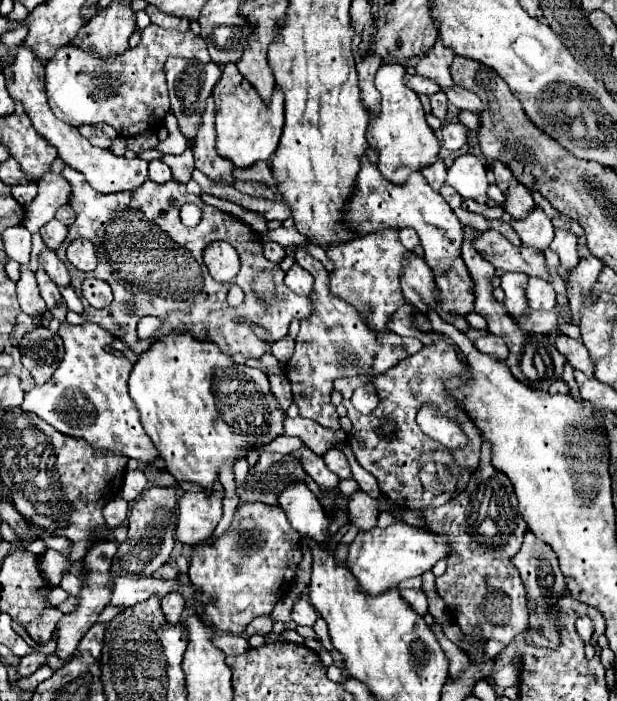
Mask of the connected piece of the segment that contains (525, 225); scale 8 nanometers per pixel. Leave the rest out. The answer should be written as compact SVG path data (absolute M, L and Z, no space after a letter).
M536 207L526 219L520 219L520 221L512 219L512 227L522 239L524 247L538 247L540 251L544 251L550 247L554 239L552 221L544 215L540 207Z

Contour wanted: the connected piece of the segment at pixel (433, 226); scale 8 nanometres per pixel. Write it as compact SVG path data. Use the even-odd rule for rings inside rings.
M360 157L360 171L356 177L356 187L350 195L350 201L346 201L344 211L344 225L354 233L372 233L386 227L412 227L418 237L420 245L424 249L424 259L430 265L436 287L440 289L440 301L446 311L452 309L452 313L470 313L474 309L474 285L468 275L468 269L460 257L460 245L462 245L462 225L448 207L448 203L442 199L438 191L434 191L422 173L410 173L408 181L404 185L392 185L390 181L384 181L378 167L366 157Z

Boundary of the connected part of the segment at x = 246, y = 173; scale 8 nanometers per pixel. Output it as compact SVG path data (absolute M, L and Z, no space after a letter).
M258 161L258 163L254 163L254 165L248 167L248 169L236 169L236 167L234 167L234 175L236 175L236 179L242 179L242 181L246 181L246 179L262 181L262 183L270 185L272 191L276 191L276 179L274 179L272 173L270 173L268 161Z

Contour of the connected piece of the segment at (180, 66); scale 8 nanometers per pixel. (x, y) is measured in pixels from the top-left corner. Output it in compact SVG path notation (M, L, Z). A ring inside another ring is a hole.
M168 57L166 65L164 65L164 71L166 71L166 79L168 79L168 91L170 91L170 105L172 105L172 111L178 119L178 127L180 127L180 133L188 139L188 141L194 141L198 129L200 129L200 117L204 113L204 105L212 93L212 87L216 85L216 81L220 79L222 75L222 67L214 61L208 61L208 63L202 63L202 61L196 61L196 59L182 59L182 57Z

